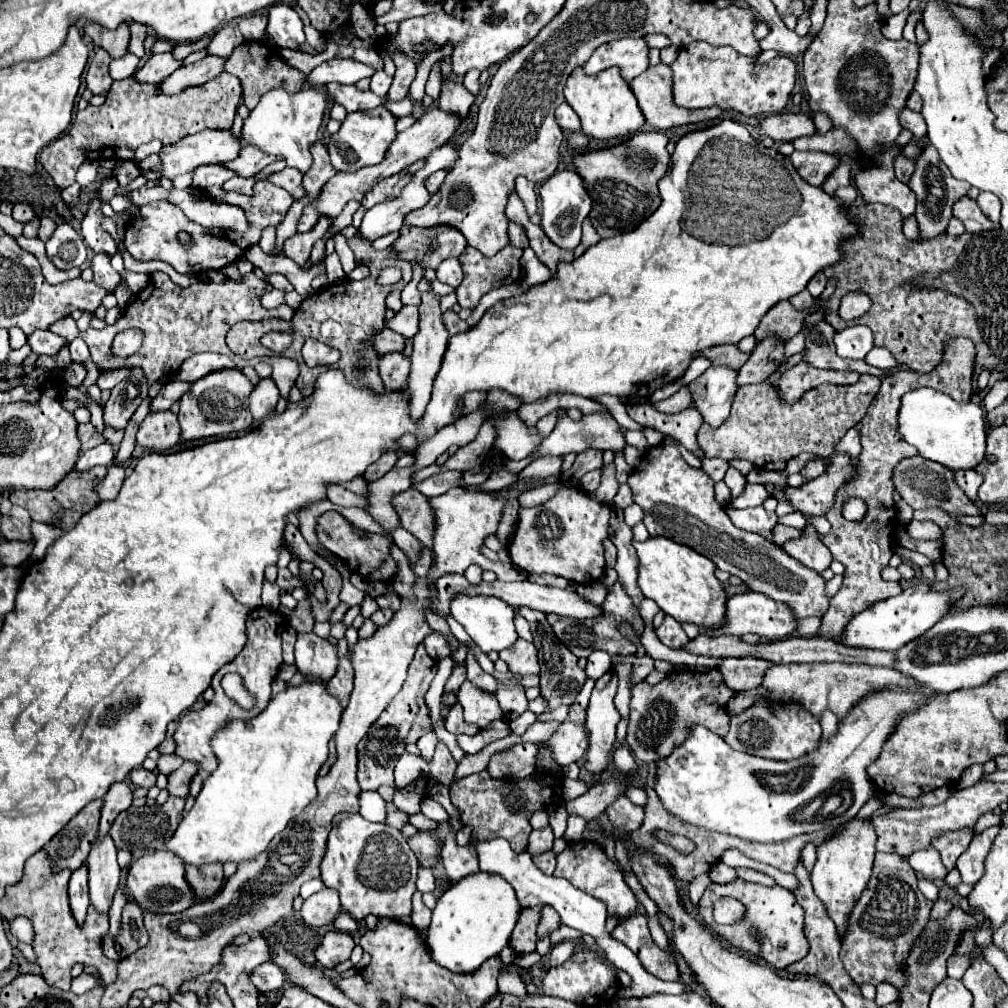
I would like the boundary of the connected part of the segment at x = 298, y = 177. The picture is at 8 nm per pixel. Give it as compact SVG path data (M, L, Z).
M286 167L284 171L278 171L278 173L272 173L268 177L268 181L272 181L274 185L278 187L284 187L288 193L292 193L296 199L298 197L304 197L304 187L302 187L302 173L300 171L294 171L290 167Z

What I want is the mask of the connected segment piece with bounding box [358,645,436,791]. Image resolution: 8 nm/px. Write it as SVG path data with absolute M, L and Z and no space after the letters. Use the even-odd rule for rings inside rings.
M418 645L416 655L410 663L410 673L408 679L402 687L402 691L390 701L390 705L382 711L378 721L370 727L368 735L362 737L360 747L358 747L358 781L364 791L376 791L380 785L394 785L394 765L396 759L404 753L406 737L414 725L414 715L420 711L424 705L424 695L436 675L436 659L432 659L424 645Z

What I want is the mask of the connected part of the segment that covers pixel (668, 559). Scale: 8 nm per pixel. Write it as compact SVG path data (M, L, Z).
M650 537L642 543L634 541L634 547L640 559L638 585L648 599L654 599L666 615L672 615L680 623L694 623L702 629L724 627L728 595L716 579L716 567L710 559L666 537Z

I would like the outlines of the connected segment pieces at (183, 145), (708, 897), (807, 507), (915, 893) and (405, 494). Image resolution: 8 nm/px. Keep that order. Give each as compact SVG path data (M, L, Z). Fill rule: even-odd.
M202 131L202 133L196 133L196 135L188 135L186 139L174 143L174 145L168 145L168 147L162 147L160 149L160 167L158 169L152 169L152 171L158 171L162 177L166 179L174 179L178 175L184 175L188 171L194 171L196 167L200 165L210 165L210 163L226 163L226 161L232 161L240 151L240 143L236 137L230 135L230 131Z
M736 879L736 881L726 883L726 885L710 883L710 887L704 891L704 899L700 899L698 911L700 911L704 925L708 929L712 929L730 947L752 953L756 957L762 957L770 967L774 967L778 971L786 969L790 963L802 959L808 953L808 941L804 937L804 931L802 931L804 911L798 905L794 893L780 887L780 885L764 887L764 885L748 883L742 879ZM722 895L740 899L740 903L746 907L746 919L738 919L738 923L732 923L732 925L718 925L712 919L712 905Z
M842 453L830 455L830 467L826 467L826 475L812 479L802 487L786 487L786 501L806 517L820 517L834 507L834 495L848 481L850 475L850 459Z
M876 853L874 873L864 889L860 901L850 919L846 937L842 939L840 959L848 975L858 983L880 985L884 981L900 987L906 983L906 973L902 973L902 963L914 947L914 939L922 933L928 923L932 901L918 889L918 879L914 869L894 853Z
M410 487L408 491L402 491L394 497L394 507L400 515L401 526L410 531L424 547L432 549L432 537L434 537L434 509L430 507L430 501L426 495Z

